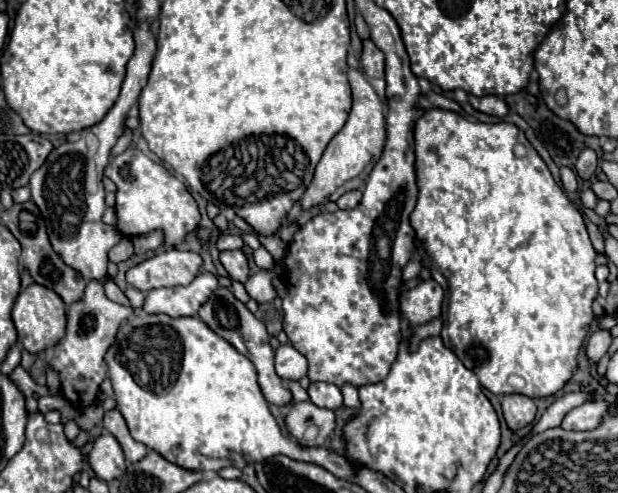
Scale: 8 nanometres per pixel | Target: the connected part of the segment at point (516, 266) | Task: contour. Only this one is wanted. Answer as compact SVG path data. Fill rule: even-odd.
M431 107L417 119L415 131L415 155L417 155L417 205L409 217L411 227L415 229L415 237L421 241L425 253L435 261L441 269L443 277L449 281L449 305L443 319L443 329L449 335L451 351L463 361L467 369L471 369L481 385L495 395L501 393L521 393L527 397L549 397L557 393L573 375L579 349L587 337L589 325L593 323L591 303L597 297L597 279L595 279L595 249L591 245L589 233L585 229L581 213L563 193L563 189L551 177L545 161L527 141L525 133L511 123L475 123L465 119L459 113Z

